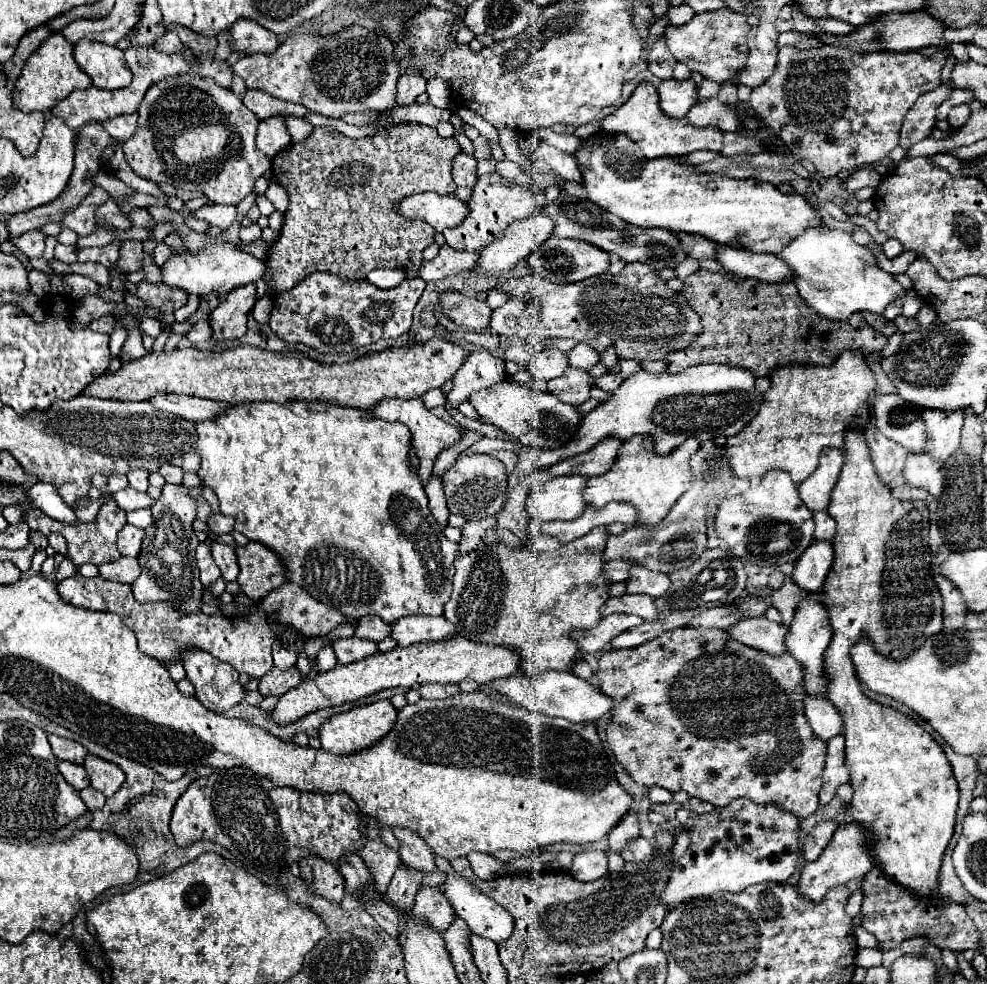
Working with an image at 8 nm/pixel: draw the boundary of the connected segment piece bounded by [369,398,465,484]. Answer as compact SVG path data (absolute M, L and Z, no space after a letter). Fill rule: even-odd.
M387 398L383 402L377 402L373 408L369 408L369 412L381 420L387 420L387 422L403 422L405 426L409 426L411 434L413 434L413 446L417 450L417 458L419 458L419 470L417 474L421 476L423 484L427 484L431 472L433 472L433 464L437 460L437 456L445 450L445 448L451 448L453 444L457 444L465 432L457 426L451 426L447 422L443 422L441 418L437 418L435 414L431 414L425 406L423 406L423 400L421 398L411 398L411 400L395 400L395 398Z

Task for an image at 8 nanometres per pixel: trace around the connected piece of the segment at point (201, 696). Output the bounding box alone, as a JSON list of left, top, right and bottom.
[181,650,245,712]

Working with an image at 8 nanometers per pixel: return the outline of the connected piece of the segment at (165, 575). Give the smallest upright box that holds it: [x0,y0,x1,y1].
[131,486,203,614]

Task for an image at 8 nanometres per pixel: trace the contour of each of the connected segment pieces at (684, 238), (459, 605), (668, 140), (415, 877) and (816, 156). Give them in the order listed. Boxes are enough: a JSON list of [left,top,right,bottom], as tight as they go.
[[677,234,717,260],[443,526,609,678],[601,82,723,158],[387,866,423,912],[751,32,947,176]]

